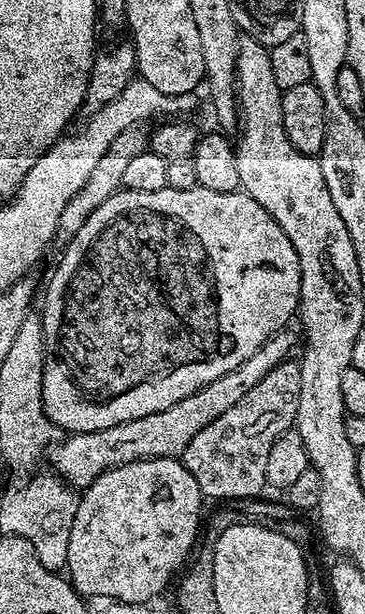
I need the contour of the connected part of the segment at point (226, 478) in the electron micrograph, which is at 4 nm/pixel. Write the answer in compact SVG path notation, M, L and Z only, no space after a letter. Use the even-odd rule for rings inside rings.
M296 361L280 362L239 404L227 408L219 420L211 420L211 424L187 444L180 461L185 463L187 472L195 476L195 484L199 484L206 499L246 500L257 498L262 493L260 490L266 489L267 452L271 452L271 444L275 444L278 436L297 421L300 379L301 367Z

